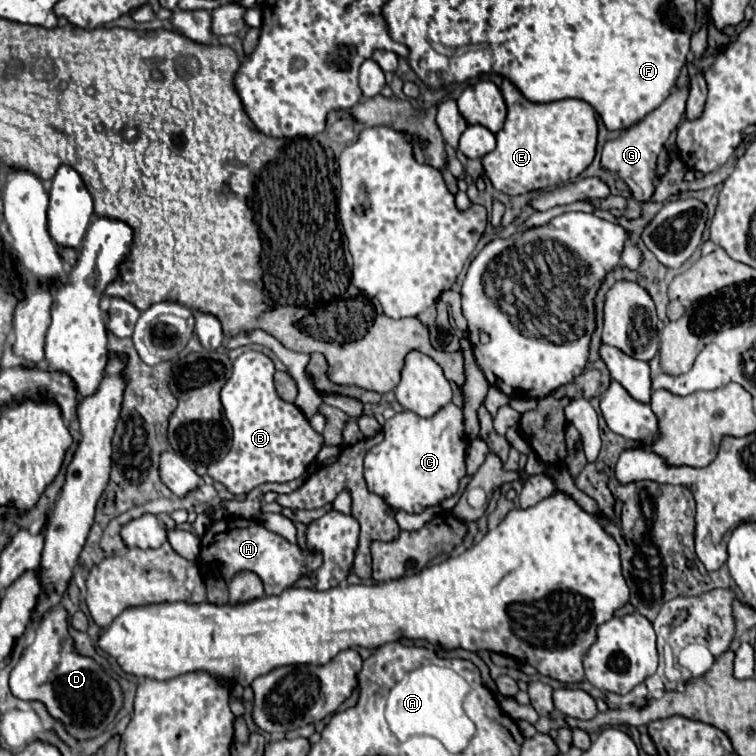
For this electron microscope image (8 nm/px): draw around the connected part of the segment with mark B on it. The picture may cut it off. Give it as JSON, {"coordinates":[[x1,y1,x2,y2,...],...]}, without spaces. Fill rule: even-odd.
{"coordinates":[[249,350,235,360,233,374,221,390,225,416,233,426,233,446,221,462,207,468,207,474,235,496,245,496,259,484,299,478,323,446,323,436,311,428,303,412,273,394,273,374,271,358]]}

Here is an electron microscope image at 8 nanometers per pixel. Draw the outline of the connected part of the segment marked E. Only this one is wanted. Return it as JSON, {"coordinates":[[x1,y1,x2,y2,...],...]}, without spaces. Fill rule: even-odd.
{"coordinates":[[503,80,501,92,507,104,507,120,497,132,497,148,483,156,483,168,493,182,493,186,505,194,529,194,533,190,543,190,547,186,559,186,575,180,595,158,597,148,597,114,585,102,577,98,565,98,549,104,529,102,509,80]]}

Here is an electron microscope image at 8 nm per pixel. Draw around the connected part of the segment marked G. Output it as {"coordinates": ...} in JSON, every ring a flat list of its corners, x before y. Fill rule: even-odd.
{"coordinates":[[689,86,673,88,673,92,669,94,669,98,659,108,655,108,651,114,647,114,641,122,637,122,629,130,625,130,619,138,609,140,605,144,605,148,603,148,603,154,601,154,603,168,617,172,627,182,627,186,631,188,633,198,639,204,649,202,651,196,653,196,653,192,655,192,653,178,655,178,655,168,657,168,657,156,663,150,665,142,669,140,671,132,675,132,677,126,681,124,683,114,685,114,687,96,689,96]]}

